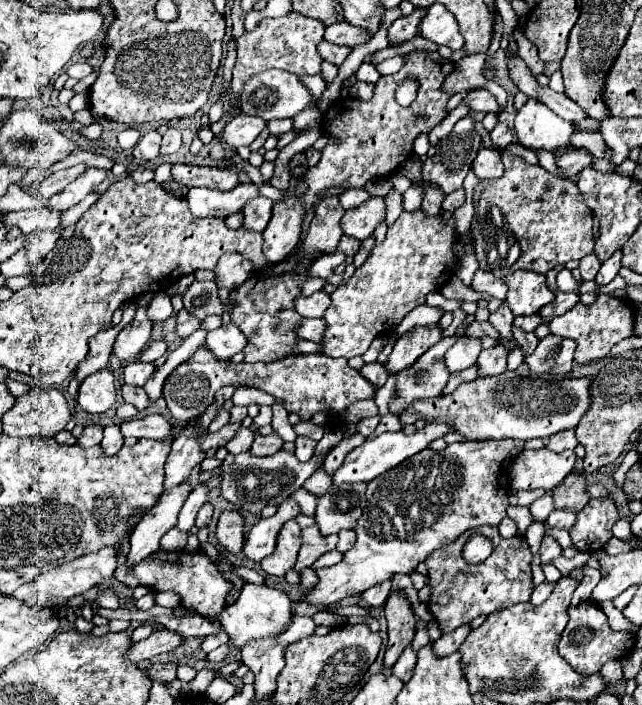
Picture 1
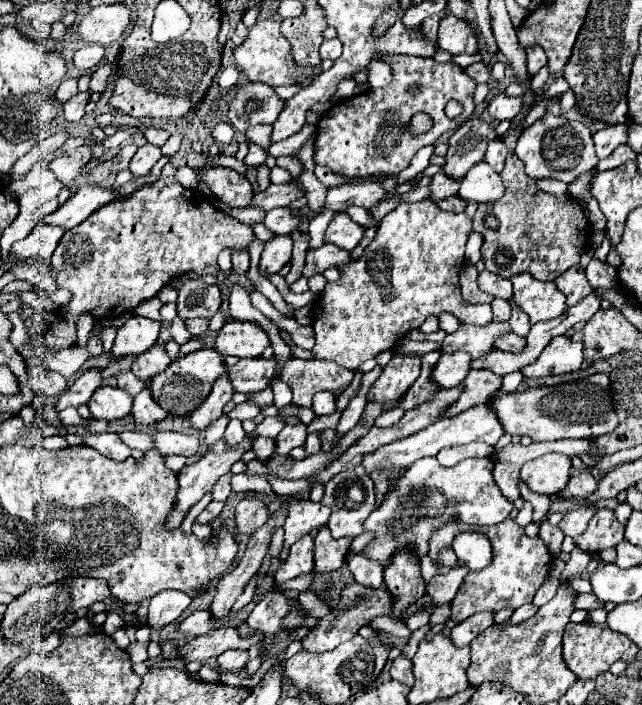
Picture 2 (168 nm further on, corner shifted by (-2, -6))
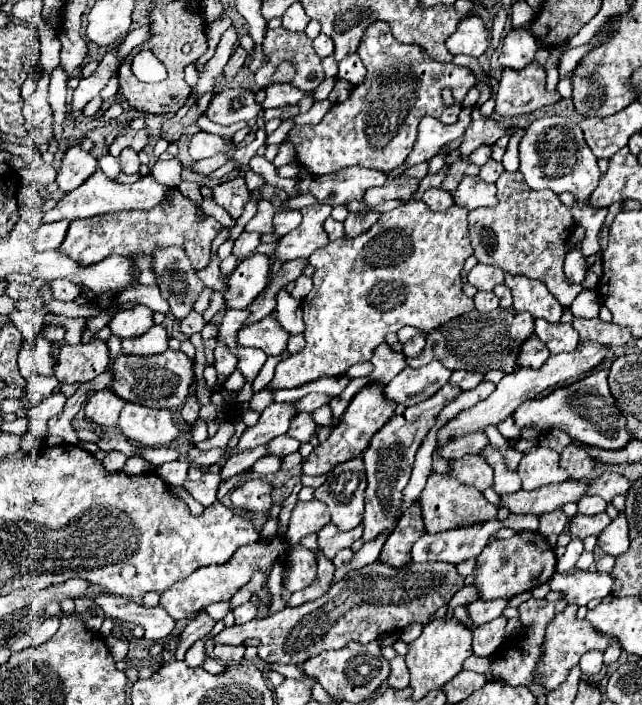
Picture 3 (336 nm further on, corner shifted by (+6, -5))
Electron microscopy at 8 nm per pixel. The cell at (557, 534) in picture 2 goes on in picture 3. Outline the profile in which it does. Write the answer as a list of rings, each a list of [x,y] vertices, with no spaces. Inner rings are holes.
[[[556,509],[552,513],[545,513],[540,516],[538,532],[546,538],[551,534],[559,535],[564,531],[566,523],[568,523],[566,513],[562,509]]]

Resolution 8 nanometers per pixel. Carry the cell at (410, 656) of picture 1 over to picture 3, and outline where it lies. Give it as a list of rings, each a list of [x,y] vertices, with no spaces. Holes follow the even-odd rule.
[[[394,657],[390,661],[390,677],[388,677],[388,687],[392,689],[404,689],[408,687],[408,671],[406,671],[406,663],[404,663],[404,657]]]

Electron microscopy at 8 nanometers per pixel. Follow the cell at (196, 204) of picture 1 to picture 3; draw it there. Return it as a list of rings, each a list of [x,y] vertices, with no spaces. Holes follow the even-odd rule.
[[[346,167],[332,175],[306,177],[298,183],[300,193],[312,193],[320,203],[344,205],[354,199],[362,199],[370,187],[382,187],[386,183],[386,173],[368,167]]]

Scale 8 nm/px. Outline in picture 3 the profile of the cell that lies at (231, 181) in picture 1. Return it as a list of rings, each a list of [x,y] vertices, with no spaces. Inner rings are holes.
[[[236,177],[228,183],[216,185],[212,191],[214,191],[214,201],[220,207],[224,207],[232,219],[238,219],[244,213],[244,205],[250,199],[250,191],[242,177]]]

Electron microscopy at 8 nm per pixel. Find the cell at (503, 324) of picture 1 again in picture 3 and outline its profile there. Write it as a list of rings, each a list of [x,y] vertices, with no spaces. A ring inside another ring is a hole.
[[[478,291],[476,297],[474,297],[474,303],[476,303],[476,309],[478,311],[488,313],[488,311],[494,311],[498,307],[498,297],[492,291],[488,291],[488,293]]]

